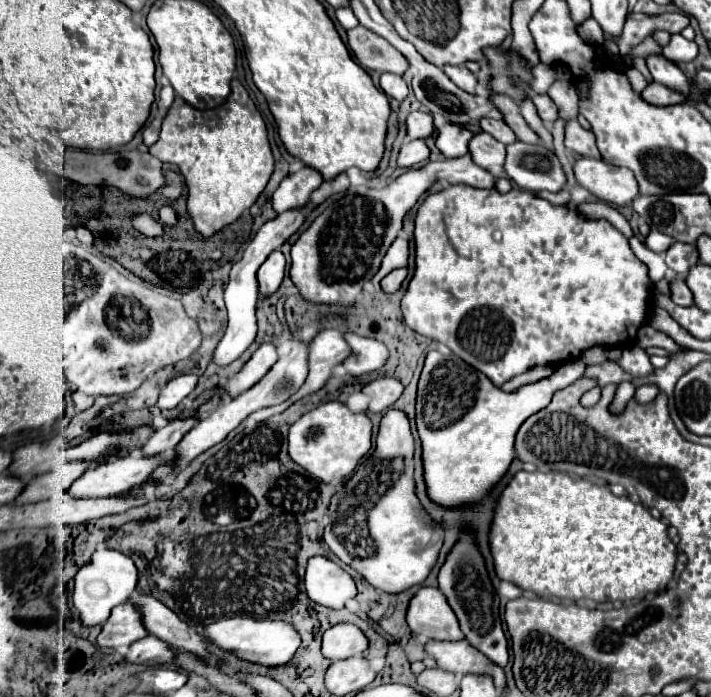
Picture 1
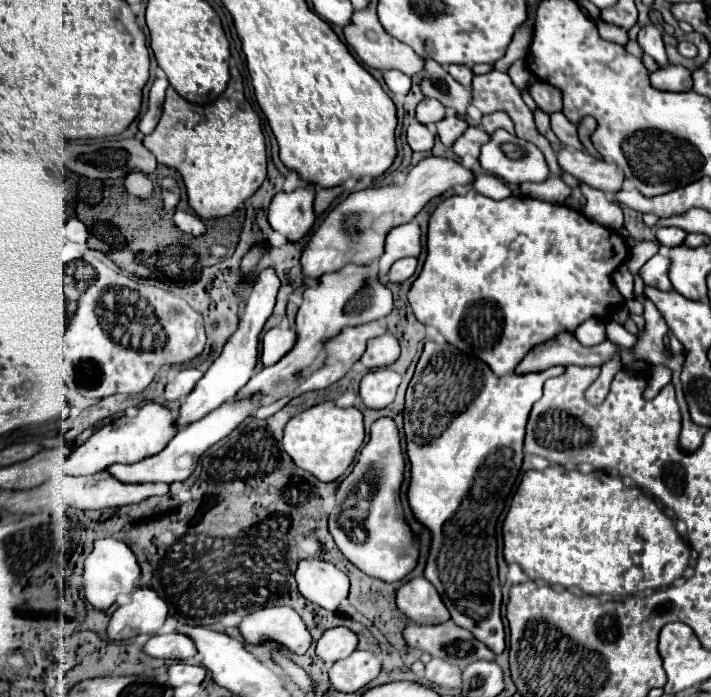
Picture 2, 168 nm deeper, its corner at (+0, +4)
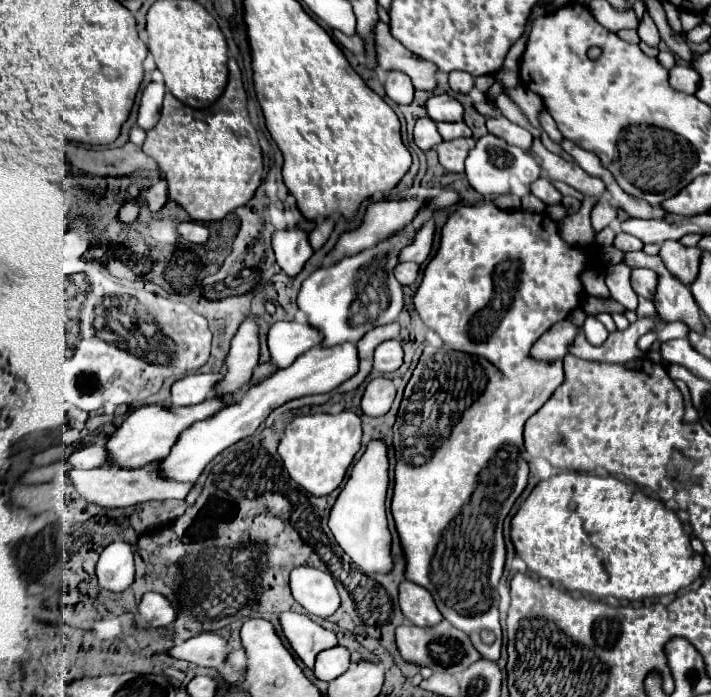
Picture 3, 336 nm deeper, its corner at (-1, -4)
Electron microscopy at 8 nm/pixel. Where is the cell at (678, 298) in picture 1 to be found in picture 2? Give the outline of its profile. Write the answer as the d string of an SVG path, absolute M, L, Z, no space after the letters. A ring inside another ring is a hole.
M656 254L654 258L650 258L638 270L638 274L644 280L644 286L652 286L652 288L658 288L658 290L670 290L672 284L670 284L670 278L668 278L668 266L670 266L670 260L662 254Z

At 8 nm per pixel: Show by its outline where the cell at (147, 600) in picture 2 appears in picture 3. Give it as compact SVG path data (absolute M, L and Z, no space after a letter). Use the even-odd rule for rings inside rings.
M147 592L141 598L133 626L137 626L137 628L161 628L161 626L171 624L173 620L175 620L175 610L167 602L167 598L163 598L157 592Z

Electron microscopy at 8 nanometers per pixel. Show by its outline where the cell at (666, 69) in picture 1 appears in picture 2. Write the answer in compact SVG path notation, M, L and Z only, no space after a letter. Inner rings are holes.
M648 24L648 26L644 26L644 28L638 32L638 42L640 42L644 54L650 54L660 66L668 64L660 30L658 30L654 24Z

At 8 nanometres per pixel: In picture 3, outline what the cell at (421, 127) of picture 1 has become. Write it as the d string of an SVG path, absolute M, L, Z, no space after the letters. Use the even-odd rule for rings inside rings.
M433 96L427 100L427 116L433 122L459 122L463 118L463 106L451 96Z

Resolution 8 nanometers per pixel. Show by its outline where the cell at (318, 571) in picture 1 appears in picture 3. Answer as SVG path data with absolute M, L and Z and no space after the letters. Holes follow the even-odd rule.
M295 568L291 572L291 592L309 614L321 618L329 618L341 604L335 580L329 572L317 568Z

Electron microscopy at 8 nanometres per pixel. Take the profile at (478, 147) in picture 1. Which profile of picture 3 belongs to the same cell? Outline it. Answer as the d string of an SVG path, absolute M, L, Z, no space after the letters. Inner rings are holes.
M459 138L459 140L451 140L451 142L441 142L437 146L439 162L451 172L463 172L465 158L473 146L475 146L473 138Z

